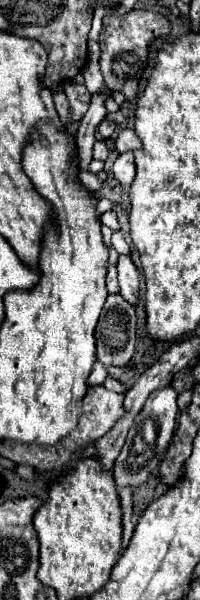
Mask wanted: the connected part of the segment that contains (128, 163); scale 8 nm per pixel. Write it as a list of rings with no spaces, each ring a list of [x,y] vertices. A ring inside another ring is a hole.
[[[126,152],[126,154],[118,154],[114,166],[112,166],[112,174],[114,178],[128,190],[134,182],[136,176],[136,164],[134,164],[134,154]]]

